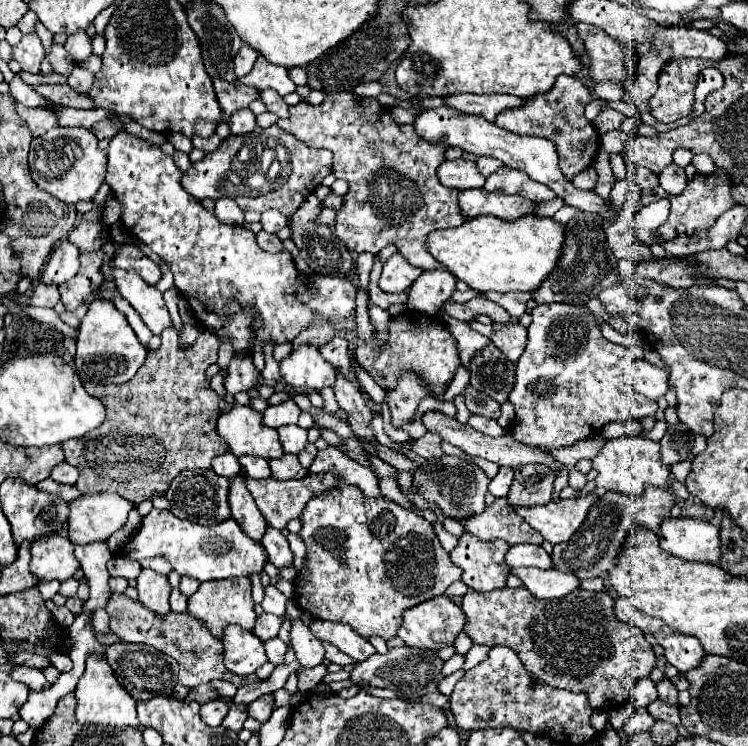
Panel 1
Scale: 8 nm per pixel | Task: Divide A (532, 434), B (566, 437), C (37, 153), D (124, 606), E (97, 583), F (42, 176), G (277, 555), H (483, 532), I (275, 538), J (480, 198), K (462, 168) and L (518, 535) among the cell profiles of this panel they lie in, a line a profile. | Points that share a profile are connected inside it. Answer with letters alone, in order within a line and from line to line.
A B
C F
D
E
G I
H L
J
K

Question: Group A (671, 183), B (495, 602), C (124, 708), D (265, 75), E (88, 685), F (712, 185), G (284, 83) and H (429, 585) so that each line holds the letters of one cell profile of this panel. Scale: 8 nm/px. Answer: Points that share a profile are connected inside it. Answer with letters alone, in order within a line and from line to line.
A
B
C E
D G
F
H

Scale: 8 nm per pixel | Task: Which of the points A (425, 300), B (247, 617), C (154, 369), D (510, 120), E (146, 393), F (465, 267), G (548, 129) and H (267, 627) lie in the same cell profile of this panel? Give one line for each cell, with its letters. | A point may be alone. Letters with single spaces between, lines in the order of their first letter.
A
B
C E
D G
F
H

